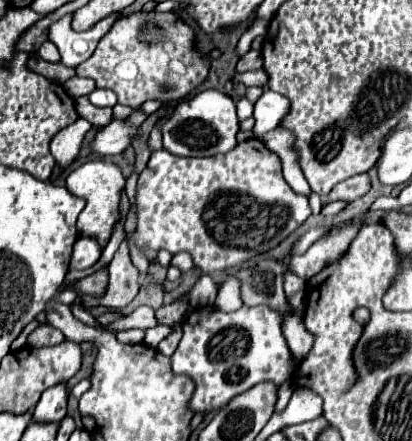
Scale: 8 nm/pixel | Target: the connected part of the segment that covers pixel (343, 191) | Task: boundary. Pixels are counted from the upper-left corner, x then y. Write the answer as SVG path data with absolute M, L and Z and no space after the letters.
M357 174L353 178L347 178L345 182L339 182L325 198L323 198L323 206L335 200L347 200L353 202L357 198L361 198L363 194L367 194L371 188L371 180L367 174Z

